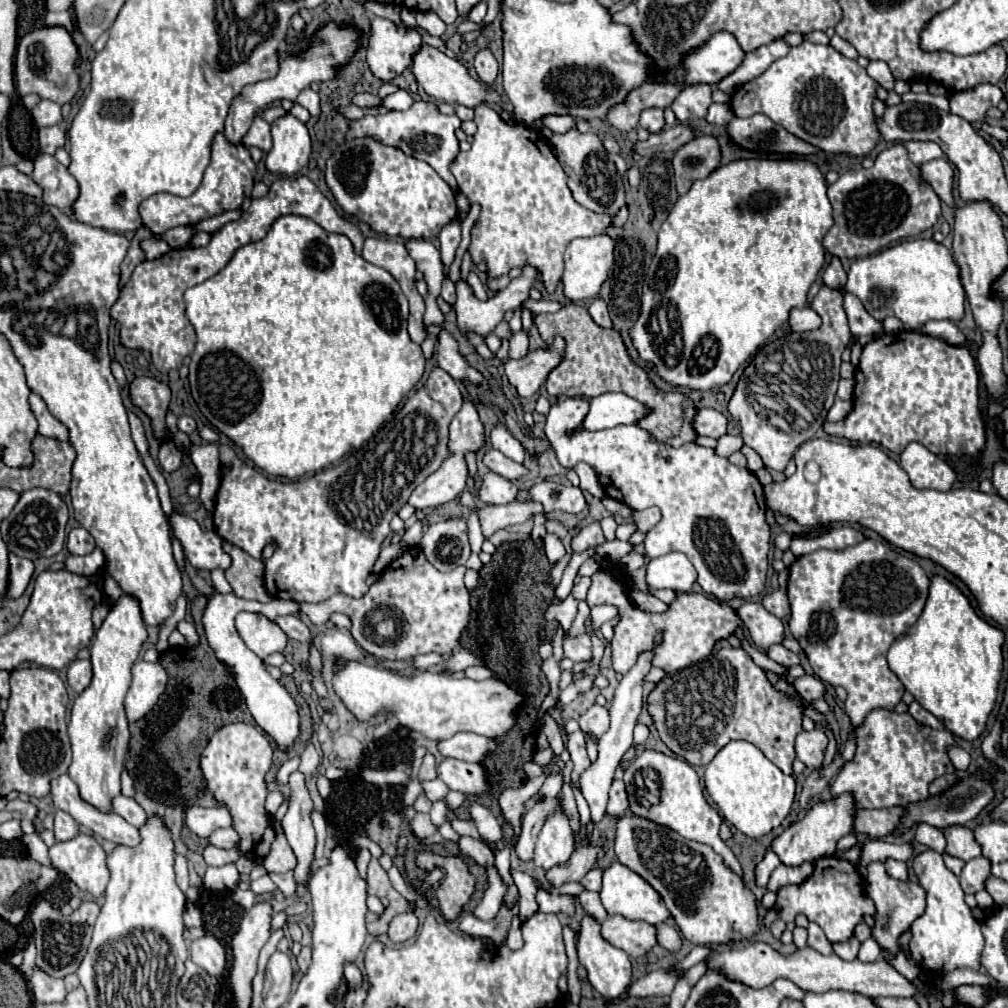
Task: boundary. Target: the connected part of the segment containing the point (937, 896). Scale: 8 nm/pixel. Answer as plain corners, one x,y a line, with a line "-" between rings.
928,850
914,858
914,870
920,886
928,892
926,912
912,924
910,956
934,974
948,974
956,968
980,968
980,952
984,948
984,936
980,924
972,918
968,904
964,902
964,892
960,888
958,876
954,876
942,860
942,854

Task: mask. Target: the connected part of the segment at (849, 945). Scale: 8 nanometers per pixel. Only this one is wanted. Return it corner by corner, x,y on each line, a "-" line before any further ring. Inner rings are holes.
848,938
844,942
832,944
834,954
838,954
842,960
856,960
858,950
860,950
860,940
858,938

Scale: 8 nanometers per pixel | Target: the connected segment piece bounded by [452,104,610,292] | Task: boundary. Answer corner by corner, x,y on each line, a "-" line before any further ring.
480,104
474,110
474,122
478,130
474,134
472,148
468,152
460,152
452,160
452,174
458,180
460,190
470,204
480,204
480,216
470,230
470,258
474,264
486,260
490,276
502,276
508,274
514,266
532,264
542,272
542,280
548,292
554,292
562,278
566,246
574,238
590,238
604,234
610,226
610,216
590,212
572,198
572,192
566,184
566,172
562,170
560,162
550,150
548,140
538,128
528,128
522,122
506,122
486,104

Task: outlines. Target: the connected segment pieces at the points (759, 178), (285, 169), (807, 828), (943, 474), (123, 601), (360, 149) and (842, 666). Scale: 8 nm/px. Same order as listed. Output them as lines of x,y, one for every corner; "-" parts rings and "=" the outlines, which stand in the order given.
736,160
716,168
708,178
696,180
692,188
678,198
658,232
658,248
646,274
646,286
642,286
640,316
630,328
630,338
634,348
638,350
638,356
646,364
650,364
662,380
676,388
704,392
728,384
738,366
744,364
750,356
754,356
766,344
766,340
788,320
790,310
806,306
806,294
824,264
822,238
830,230
830,224
832,206
826,196
826,180
820,170
806,160
=
292,114
272,122
272,148
266,154
266,168
272,174
294,176
310,160
308,128
=
840,796
838,800
830,802
820,802
808,814
790,824
780,836
776,836
770,842
770,850
778,854
780,862
786,866
800,866
804,862
816,862
820,858
832,856
836,852
836,842
852,832
852,822
854,822
854,808
850,808
850,796
=
918,442
906,446
900,464
906,470
912,486
918,490
950,490
956,480
956,472
942,458
=
122,596
108,612
104,624
90,644
94,676
90,686
74,700
68,738
72,744
72,764
68,776
78,784
84,802
100,812
112,812
112,798
120,794
120,774
130,740
129,722
124,714
124,696
130,688
130,668
146,640
146,624
142,620
138,600
=
370,138
342,140
336,146
336,150
326,162
326,184
346,214
356,216
358,220
370,224
370,228
378,234
402,236
402,240
412,240
412,238
430,240
438,236
438,232
450,222
450,216
454,216
456,212
454,194
450,192
450,186
434,172
434,168
430,168
422,160
414,160
412,156
406,156
404,152
378,144
376,140
=
864,540
856,546
844,548
844,550
816,550
804,556
798,556
788,574
788,600
790,600
790,622
788,628
792,636
800,642
802,650
806,652
814,674
832,686
842,686
848,692
848,698
844,702
844,712
850,718
850,732
848,742
838,758
838,764
846,764
854,758
856,752
856,740
854,730
864,724
864,718
876,710
892,710
904,694
904,684
898,680
898,676
890,670
886,652
890,644
918,620
922,614
922,608
928,598
928,586
930,578
926,572
918,566
916,560
902,556
894,548
886,546
886,542
876,540

